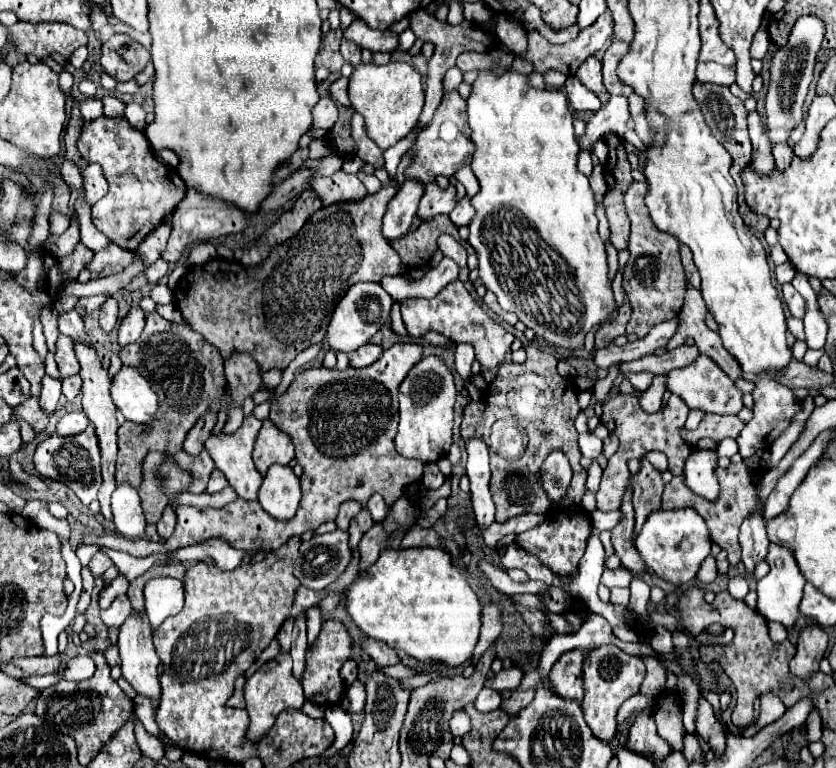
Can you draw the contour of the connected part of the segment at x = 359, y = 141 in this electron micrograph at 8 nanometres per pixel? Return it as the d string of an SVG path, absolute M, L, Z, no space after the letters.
M352 113L352 139L358 147L356 155L364 161L370 163L372 167L382 167L384 159L382 159L382 149L376 147L376 143L372 143L364 131L364 117L360 117L360 113Z

